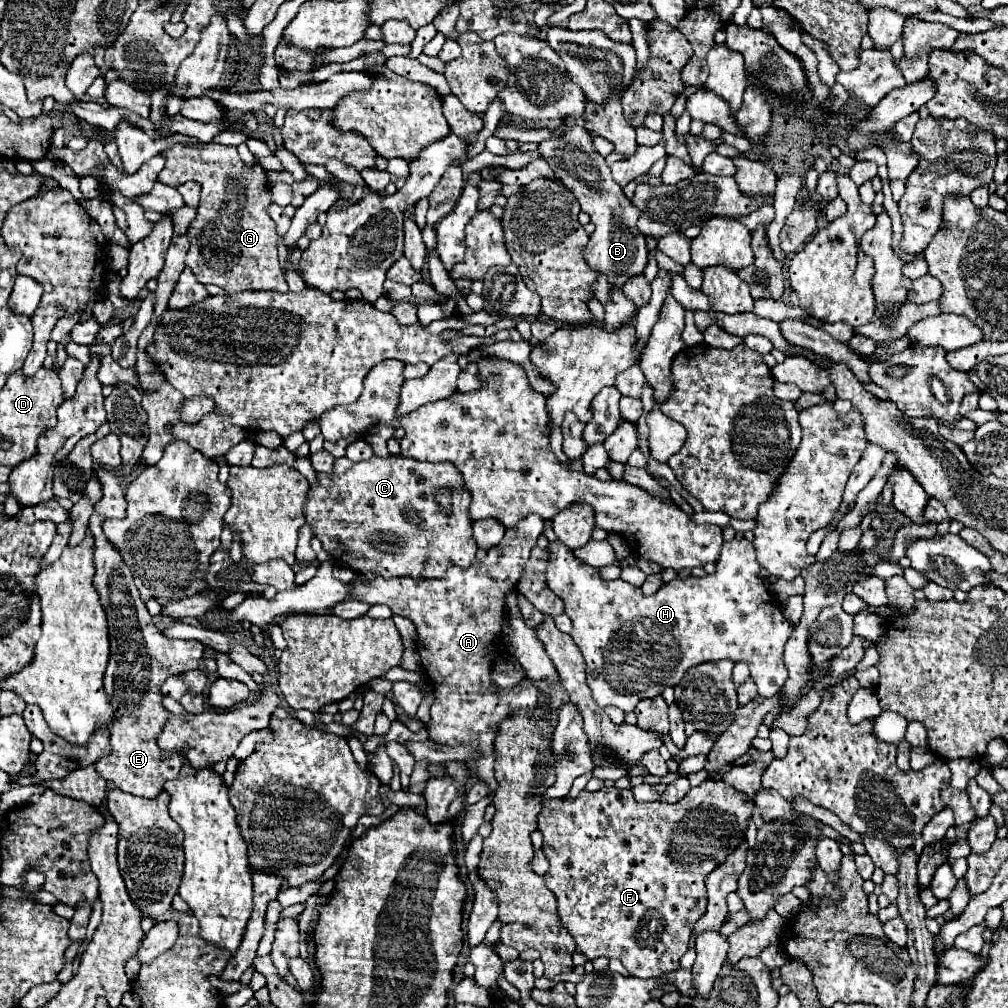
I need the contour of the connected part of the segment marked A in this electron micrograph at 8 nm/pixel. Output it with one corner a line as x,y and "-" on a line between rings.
529,515
517,527
507,529
503,541
497,547
493,547
483,561
473,561
473,565
469,569
451,567
445,573
445,577
441,577
441,579
415,581
409,577
391,577
391,579
377,577
369,583
353,581
353,599
365,601
369,605
375,605
375,603
389,605
393,613
405,615
415,623
417,635
419,635
417,651
421,655
421,667
425,669
425,673
433,685
433,695
435,695
435,701
431,705
431,723
429,723
429,733
431,733
433,741
445,743
445,745
467,745
479,753
479,759
473,759
475,775
477,775
477,781
485,783
491,789
491,793
489,793
489,797
483,797
479,803
465,807
465,817
463,817
463,827
461,827
465,847
469,845
471,837
477,833
479,825
483,823
485,807
491,803
491,799
497,791
497,781
493,777
493,763
495,763
495,737
499,731
499,723
509,719
513,715
513,711
533,713
537,709
539,697
541,697
537,681
533,681
529,677
523,677
515,687
509,687
509,689
501,689
491,681
495,663
497,663
499,655
503,655
503,649
505,649
505,645
501,641
503,639
503,619
505,619
505,595
511,589
515,589
515,585
523,573
523,567
531,555
531,549
535,547
541,533
543,533
543,519
539,515

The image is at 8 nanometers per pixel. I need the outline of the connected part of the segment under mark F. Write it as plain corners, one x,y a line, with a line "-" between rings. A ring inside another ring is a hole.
707,779
701,785
691,787
689,793
681,801
677,801
673,805
663,803
663,801
637,803
629,789
627,791
619,791
615,787
611,787
611,789
603,787
597,793
581,791
579,797
575,797
575,799
565,797
565,799
551,799
551,801
547,801
543,805
543,809
539,813
539,821
537,821
537,827
543,833
543,853
545,853
547,861
549,861
549,865
551,865
549,871
543,875
543,879
545,879
545,885
557,895
561,923
573,935
577,951
583,953
589,961
593,961
597,957
607,957
607,959
615,957
627,967
629,975
639,977
639,979
649,979
653,975
663,975
663,973
669,973
669,971
677,971
679,969
679,959
687,951
687,945
689,945
689,939
691,939
691,931
693,931
693,923
697,923
697,919
705,913
705,907
707,907
705,877
715,867
719,867
745,841
745,833
747,833
747,827
749,827
749,819
751,819
753,807
755,807
755,803
753,803
751,797
747,797
745,793
739,793
737,789
729,787
723,781
713,781
713,779

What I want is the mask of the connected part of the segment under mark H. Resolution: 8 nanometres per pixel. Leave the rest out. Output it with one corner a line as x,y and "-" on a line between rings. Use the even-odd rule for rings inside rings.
733,539
723,545
721,557
717,561
717,571
701,579
673,579
663,585
655,595
645,597
639,587
615,579
605,581
599,573
581,563
563,543
555,541
547,565
547,583
557,597
565,603
565,613
573,621
571,637
587,663
587,685
599,707
619,707
629,713
641,699
657,697
667,687
675,687
689,667
707,661
731,659
733,663
745,661
751,671
751,679
757,685
761,697
775,697
783,683
787,681
787,669
783,665
783,647
793,633
793,625
783,617
781,609
775,605
771,593
767,591
759,571
763,567
757,563
755,547
747,539

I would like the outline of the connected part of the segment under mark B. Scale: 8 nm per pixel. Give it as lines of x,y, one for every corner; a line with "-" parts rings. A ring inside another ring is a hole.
571,127
559,139
539,143
539,153
557,171
563,185
577,195
581,209
589,213
595,223
595,233
585,247
587,263
609,277
611,283
621,287
627,279
641,275
647,267
647,241
637,231
637,207
625,197
623,189
611,179
605,159
595,151
591,135
583,127

